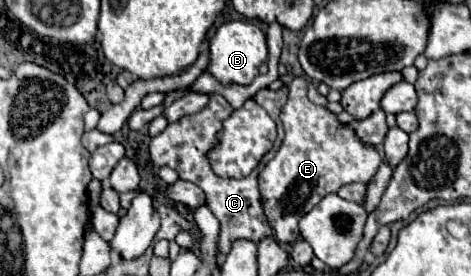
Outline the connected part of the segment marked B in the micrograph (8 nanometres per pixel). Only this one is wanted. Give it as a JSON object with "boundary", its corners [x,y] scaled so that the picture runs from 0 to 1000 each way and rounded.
{"boundary":[[[488,76],[463,98],[459,127],[446,149],[446,236],[442,264],[450,264],[467,301],[510,301],[527,308],[548,272],[548,243],[569,214],[565,127],[544,83],[527,76]]]}

